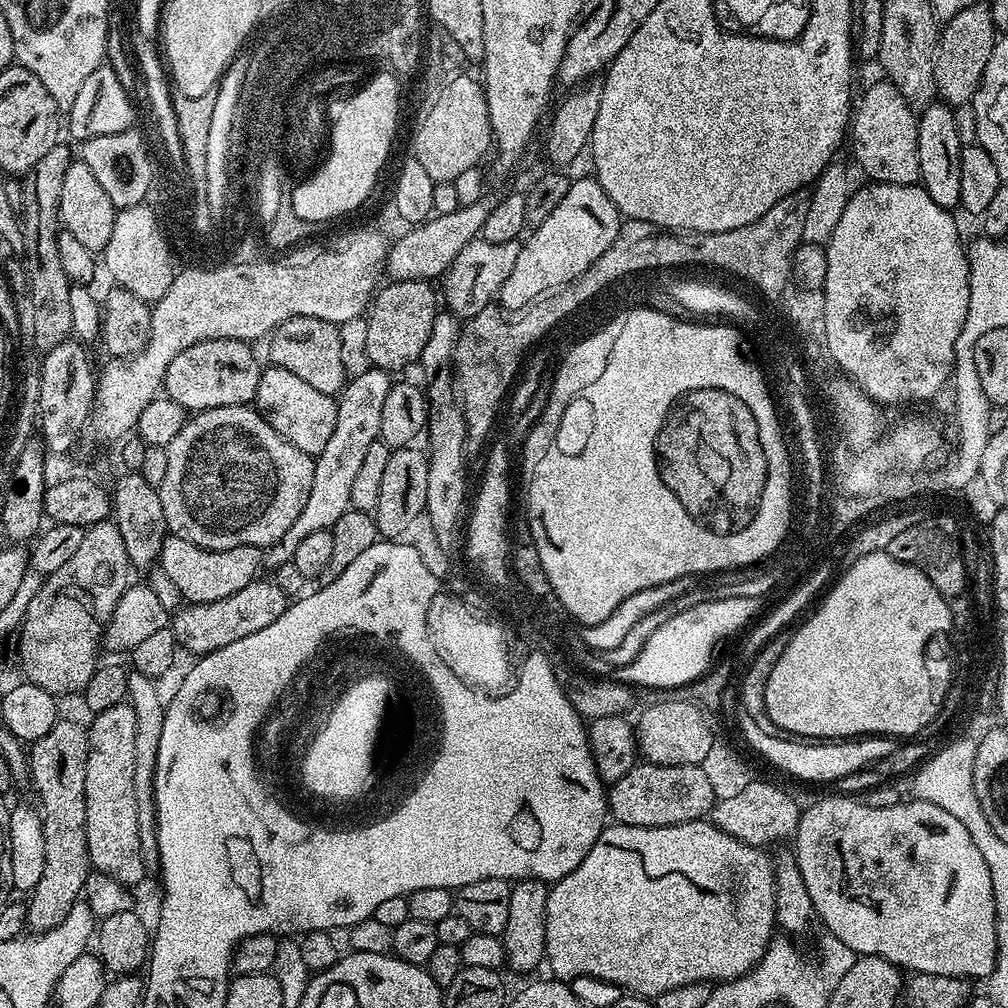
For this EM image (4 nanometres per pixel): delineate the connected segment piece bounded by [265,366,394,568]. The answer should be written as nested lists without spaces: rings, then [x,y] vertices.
[[[369,367],[362,374],[351,377],[345,383],[336,400],[336,421],[334,431],[326,442],[326,447],[315,457],[313,485],[310,486],[310,497],[306,498],[301,514],[294,520],[290,530],[282,536],[280,542],[269,545],[265,551],[265,565],[277,568],[291,563],[298,544],[309,534],[329,531],[334,522],[349,511],[350,489],[354,478],[362,466],[366,450],[373,442],[380,439],[380,422],[382,420],[382,402],[390,394],[393,377],[381,368]]]

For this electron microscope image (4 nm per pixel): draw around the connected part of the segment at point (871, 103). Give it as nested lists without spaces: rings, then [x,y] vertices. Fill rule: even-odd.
[[[880,78],[877,84],[870,85],[861,96],[859,93],[858,103],[850,117],[850,144],[852,140],[852,152],[869,181],[878,184],[914,184],[919,181],[917,119],[913,107],[887,78]]]

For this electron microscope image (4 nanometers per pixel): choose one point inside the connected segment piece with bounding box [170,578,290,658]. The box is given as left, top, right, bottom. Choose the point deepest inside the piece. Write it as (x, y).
(199, 628)

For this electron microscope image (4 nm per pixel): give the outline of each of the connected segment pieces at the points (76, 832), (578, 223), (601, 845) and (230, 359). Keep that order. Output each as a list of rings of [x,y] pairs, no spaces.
[[[57,719],[50,734],[31,741],[27,753],[30,781],[40,795],[39,811],[44,822],[46,866],[38,886],[32,889],[27,927],[33,933],[48,931],[62,923],[76,900],[81,899],[90,871],[86,846],[86,758],[88,729],[76,720]]]
[[[591,175],[581,180],[573,179],[566,195],[558,206],[554,206],[550,218],[542,226],[531,229],[532,237],[523,241],[518,250],[518,259],[510,278],[500,287],[499,303],[508,308],[523,310],[536,303],[545,294],[551,294],[566,284],[573,284],[618,238],[622,217],[620,211],[610,202],[606,190]]]
[[[707,819],[691,820],[685,824],[662,826],[661,828],[643,828],[642,826],[626,826],[613,823],[605,827],[593,844],[588,845],[586,858],[580,865],[570,870],[561,880],[549,887],[546,898],[546,968],[551,975],[561,982],[573,982],[579,976],[593,976],[596,980],[605,980],[608,984],[617,984],[625,993],[645,998],[655,998],[670,990],[678,990],[682,986],[702,984],[705,982],[727,982],[737,980],[746,975],[762,958],[764,951],[774,939],[777,931],[776,911],[774,910],[774,894],[776,879],[772,873],[772,860],[763,847],[747,844],[738,838],[730,838],[722,830],[718,830]]]
[[[218,338],[217,340],[203,340],[194,346],[186,346],[170,366],[166,366],[166,374],[162,385],[163,395],[169,396],[178,406],[182,406],[189,413],[205,412],[218,406],[234,406],[235,404],[251,405],[256,398],[258,382],[262,364],[256,361],[256,356],[252,353],[253,345],[246,340],[227,340]]]

